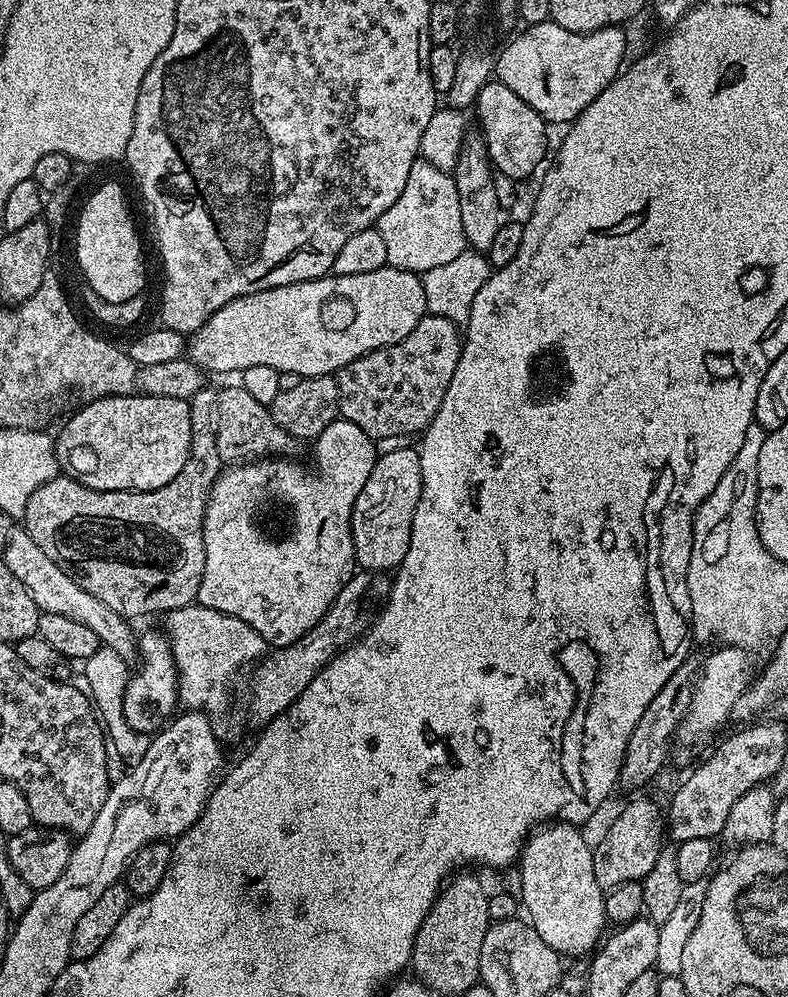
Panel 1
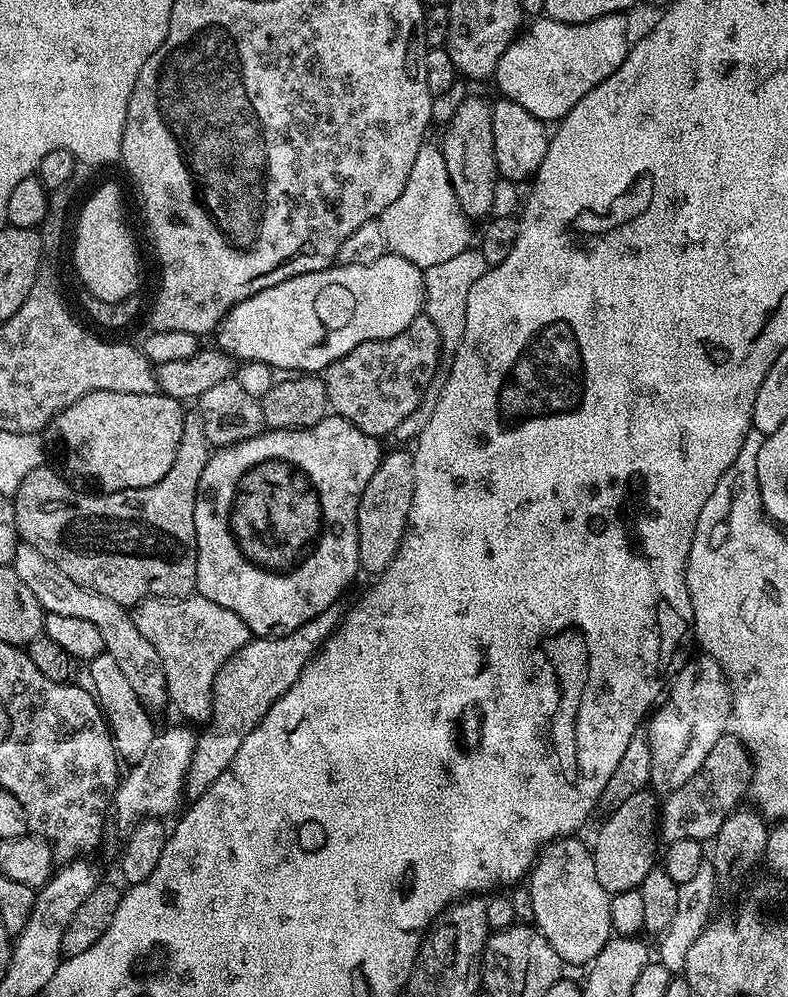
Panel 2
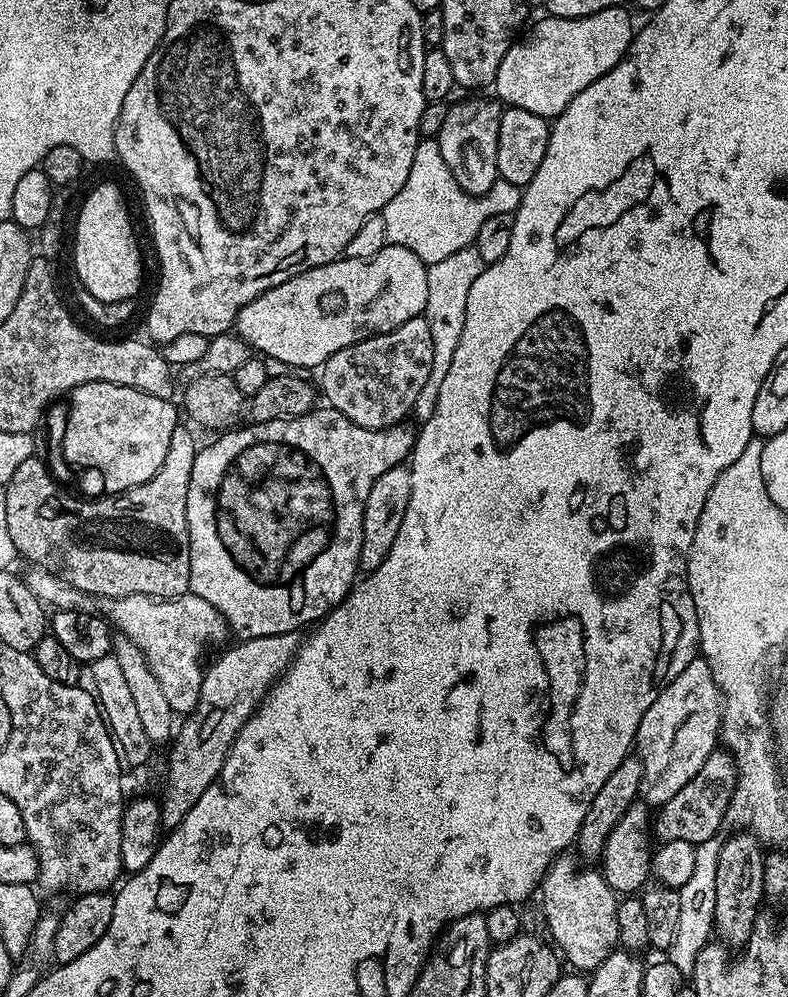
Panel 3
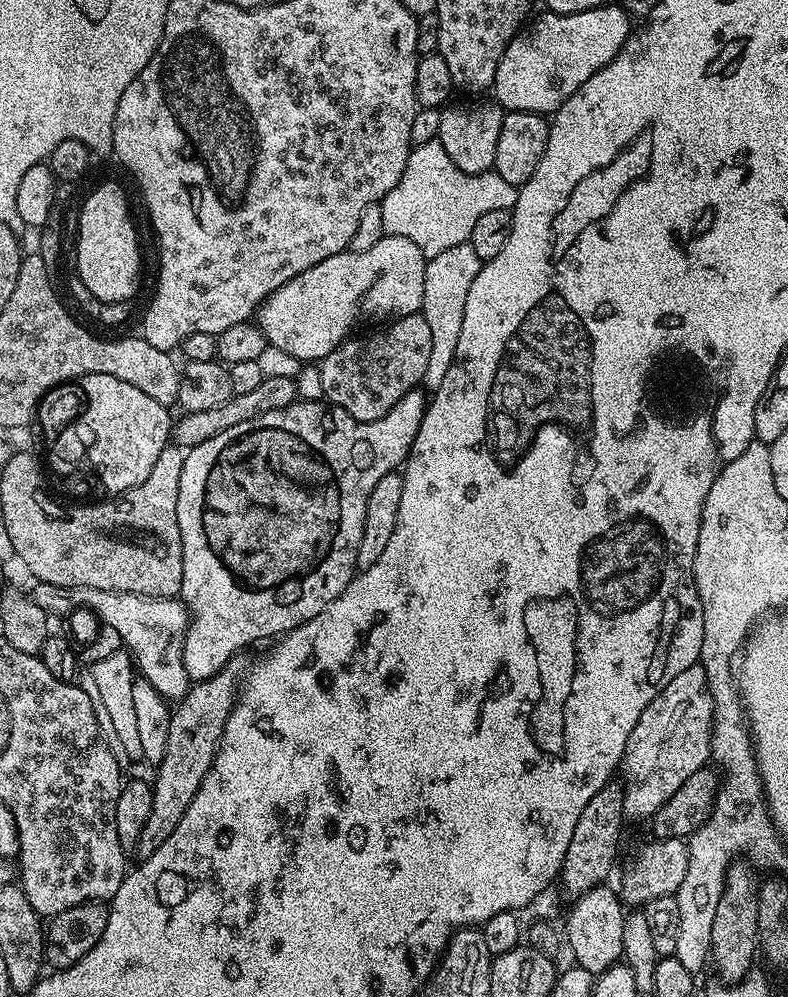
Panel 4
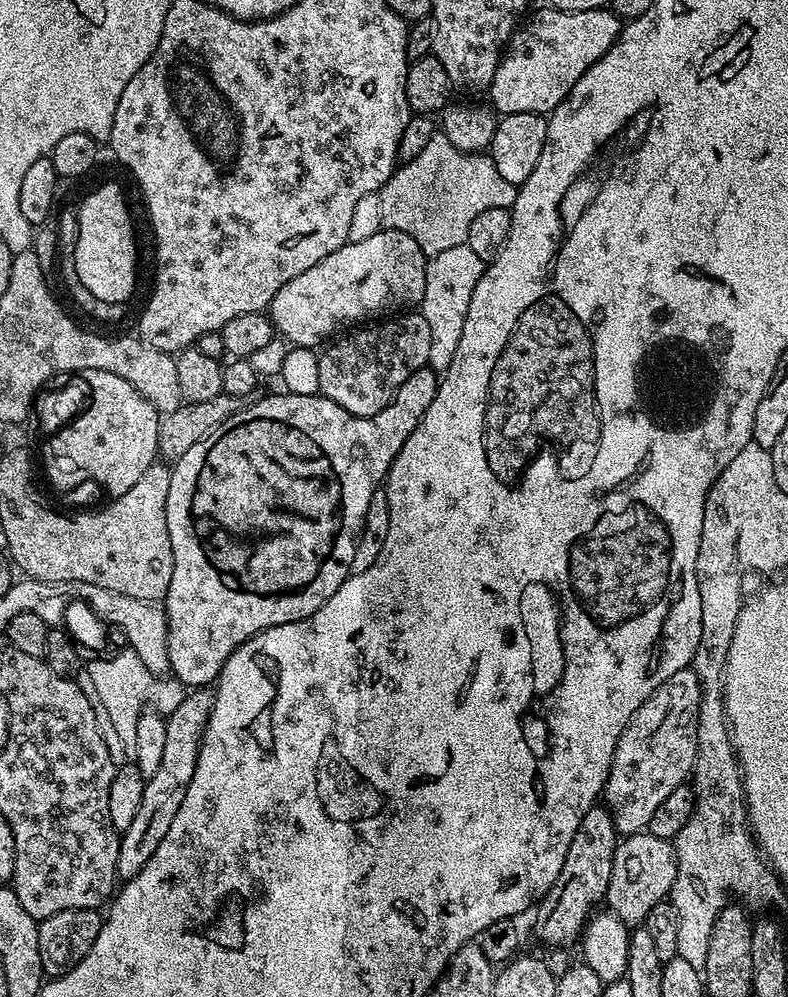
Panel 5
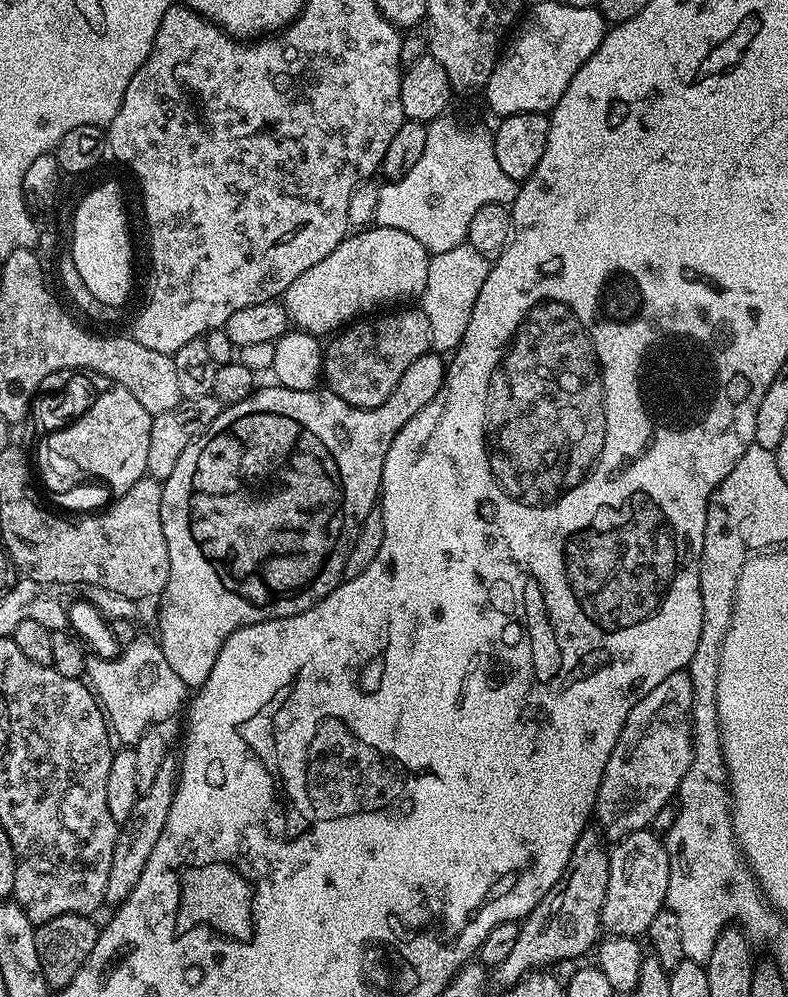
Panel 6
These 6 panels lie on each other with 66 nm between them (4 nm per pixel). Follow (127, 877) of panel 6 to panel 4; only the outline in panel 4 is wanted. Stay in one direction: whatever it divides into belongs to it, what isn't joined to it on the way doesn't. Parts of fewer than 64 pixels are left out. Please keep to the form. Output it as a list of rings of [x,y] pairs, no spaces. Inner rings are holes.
[[[233,658],[218,674],[195,681],[172,708],[166,754],[162,754],[162,762],[155,765],[156,780],[151,781],[150,818],[146,818],[146,826],[142,826],[142,834],[134,849],[137,857],[154,854],[154,850],[158,850],[158,846],[174,834],[174,826],[182,822],[182,814],[186,814],[190,802],[194,802],[194,794],[198,794],[198,786],[202,786],[220,747],[232,705],[238,699],[238,685],[245,672],[246,664],[240,658]]]

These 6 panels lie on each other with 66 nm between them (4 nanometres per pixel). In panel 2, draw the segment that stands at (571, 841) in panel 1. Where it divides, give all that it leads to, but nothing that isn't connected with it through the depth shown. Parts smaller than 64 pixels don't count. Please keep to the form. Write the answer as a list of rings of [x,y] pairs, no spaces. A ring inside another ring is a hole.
[[[557,838],[544,847],[536,858],[530,875],[527,877],[528,900],[532,903],[532,916],[535,927],[554,946],[565,965],[583,964],[588,966],[604,946],[614,936],[610,922],[610,894],[602,890],[598,877],[594,875],[594,858],[587,843],[576,840],[580,838]]]

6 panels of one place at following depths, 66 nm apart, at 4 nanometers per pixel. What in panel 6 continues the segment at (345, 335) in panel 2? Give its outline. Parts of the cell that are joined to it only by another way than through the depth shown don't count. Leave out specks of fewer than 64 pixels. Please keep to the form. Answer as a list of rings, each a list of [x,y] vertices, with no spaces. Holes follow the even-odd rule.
[[[369,226],[355,234],[345,236],[339,246],[330,250],[326,258],[322,258],[322,262],[317,262],[315,266],[310,266],[310,270],[298,274],[298,278],[294,278],[294,282],[284,291],[282,303],[284,309],[288,311],[289,321],[299,331],[311,332],[317,338],[324,338],[341,331],[357,318],[371,313],[373,311],[371,308],[375,304],[388,304],[391,300],[408,302],[411,301],[408,300],[411,296],[413,298],[423,296],[429,259],[430,254],[426,246],[422,246],[418,238],[406,234],[406,230]]]

